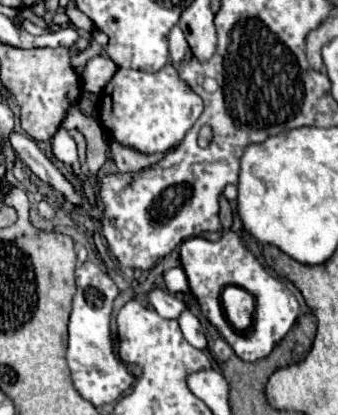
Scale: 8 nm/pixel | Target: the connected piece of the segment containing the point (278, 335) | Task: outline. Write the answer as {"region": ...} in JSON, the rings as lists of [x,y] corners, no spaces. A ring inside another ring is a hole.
{"region":[[[224,231],[220,241],[208,241],[202,237],[186,239],[180,245],[180,263],[186,271],[190,289],[200,303],[202,315],[208,317],[208,321],[220,331],[220,335],[228,341],[228,345],[242,361],[264,359],[272,351],[272,347],[292,329],[300,311],[300,305],[294,293],[279,277],[272,276],[258,263],[258,259],[242,245],[242,239],[238,237],[238,233]],[[228,285],[240,285],[256,299],[254,321],[252,321],[252,327],[246,331],[236,331],[224,317],[220,293]]]}

